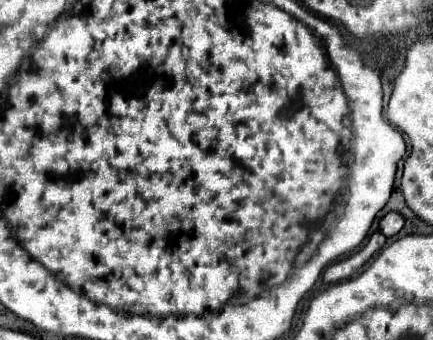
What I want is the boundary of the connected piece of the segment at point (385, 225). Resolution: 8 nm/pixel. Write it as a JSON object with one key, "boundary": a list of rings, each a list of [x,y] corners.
{"boundary":[[[388,213],[388,215],[384,215],[382,221],[380,221],[380,231],[382,231],[386,237],[396,235],[402,227],[404,227],[404,219],[402,219],[398,213]]]}

